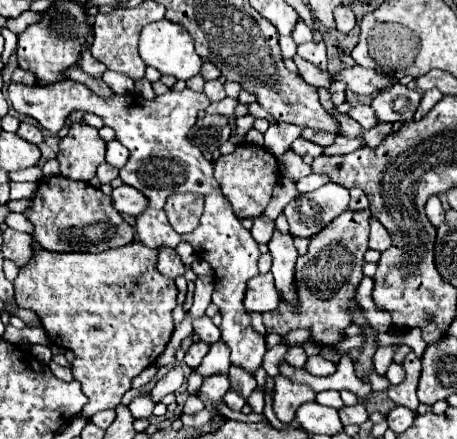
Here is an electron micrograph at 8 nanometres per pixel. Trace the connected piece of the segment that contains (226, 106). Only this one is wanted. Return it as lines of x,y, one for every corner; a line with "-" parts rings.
224,98
220,102
210,102
210,106
206,108
206,114
222,114
222,116
232,116
234,108
236,108
236,100
234,98

